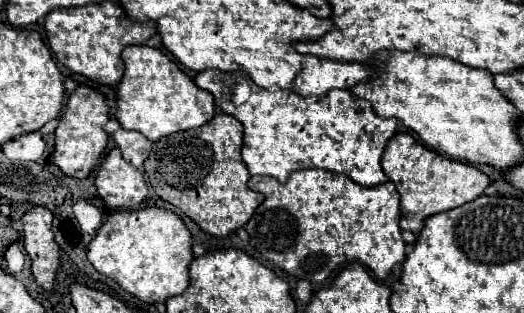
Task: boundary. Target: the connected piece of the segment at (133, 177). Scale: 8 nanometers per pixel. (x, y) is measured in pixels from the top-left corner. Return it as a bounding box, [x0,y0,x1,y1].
[96,148,148,208]

